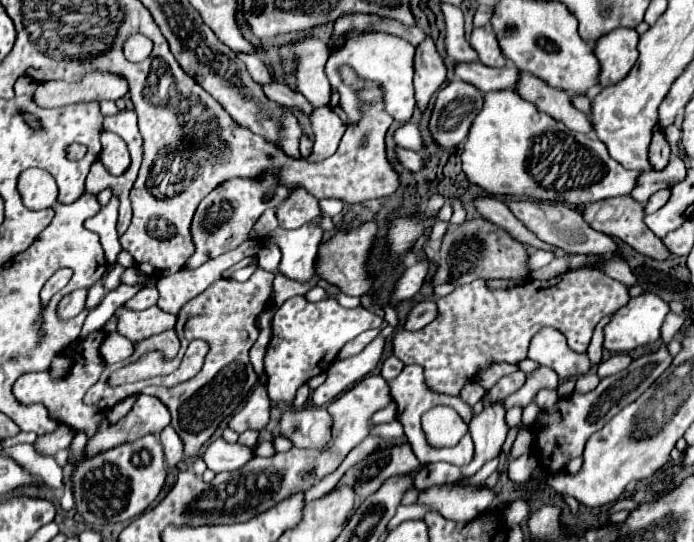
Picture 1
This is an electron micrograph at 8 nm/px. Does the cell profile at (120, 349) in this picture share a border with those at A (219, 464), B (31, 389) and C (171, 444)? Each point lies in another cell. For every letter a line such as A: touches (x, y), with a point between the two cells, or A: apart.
A: apart
B: touches (100, 350)
C: apart

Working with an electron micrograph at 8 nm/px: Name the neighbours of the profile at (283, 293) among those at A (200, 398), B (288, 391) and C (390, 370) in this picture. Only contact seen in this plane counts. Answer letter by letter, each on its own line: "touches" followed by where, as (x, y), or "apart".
A: touches (266, 302)
B: touches (282, 304)
C: apart

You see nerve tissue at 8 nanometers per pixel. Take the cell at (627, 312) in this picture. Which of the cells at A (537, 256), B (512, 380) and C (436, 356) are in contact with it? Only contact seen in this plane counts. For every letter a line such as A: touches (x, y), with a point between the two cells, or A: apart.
A: apart
B: apart
C: touches (621, 306)

